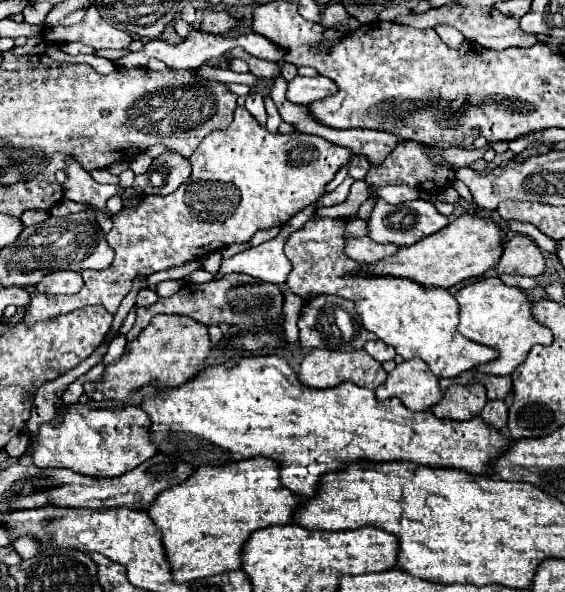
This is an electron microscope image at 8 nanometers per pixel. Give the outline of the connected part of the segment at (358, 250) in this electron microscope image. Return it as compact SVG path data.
M351 217L345 225L345 255L353 261L359 263L375 263L379 259L385 259L387 255L393 255L399 247L395 245L379 245L379 243L371 243L371 239L367 239L367 227L365 221Z

